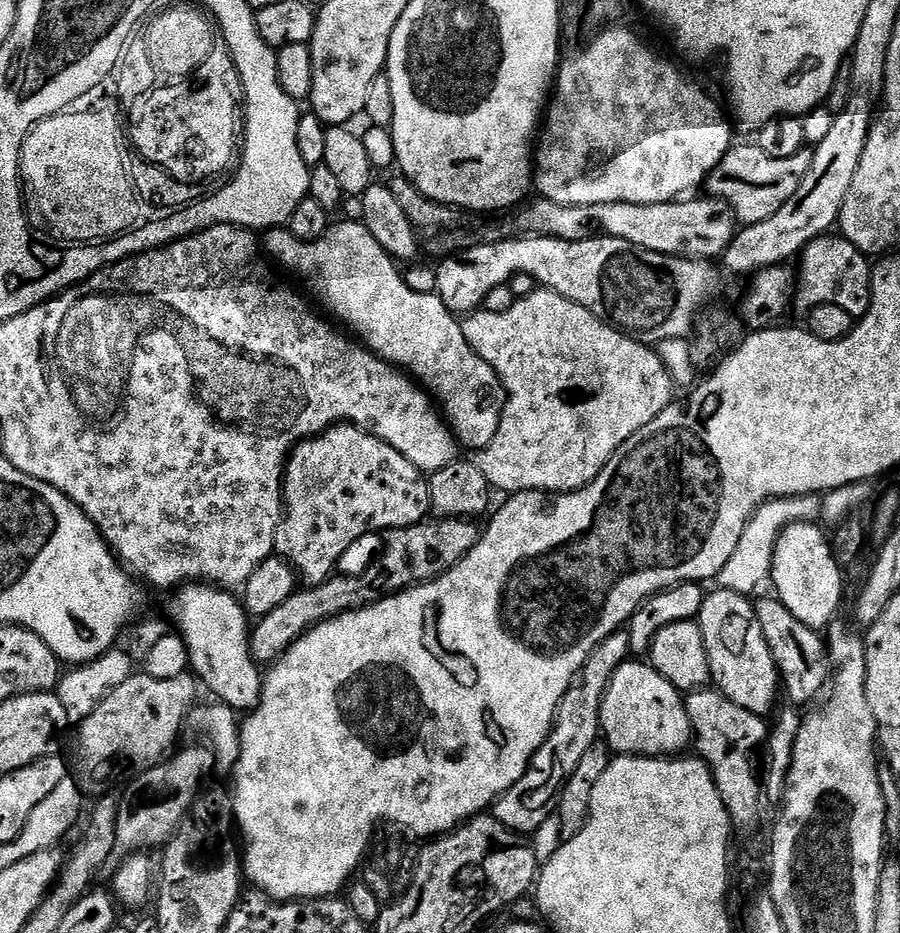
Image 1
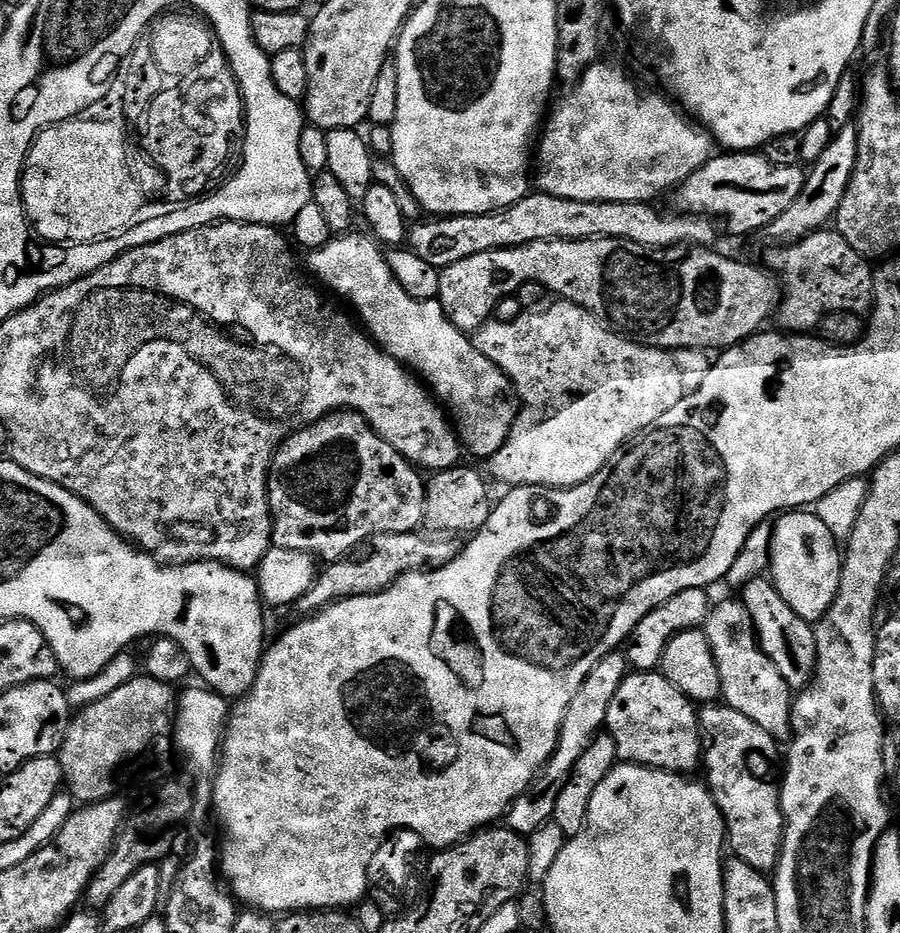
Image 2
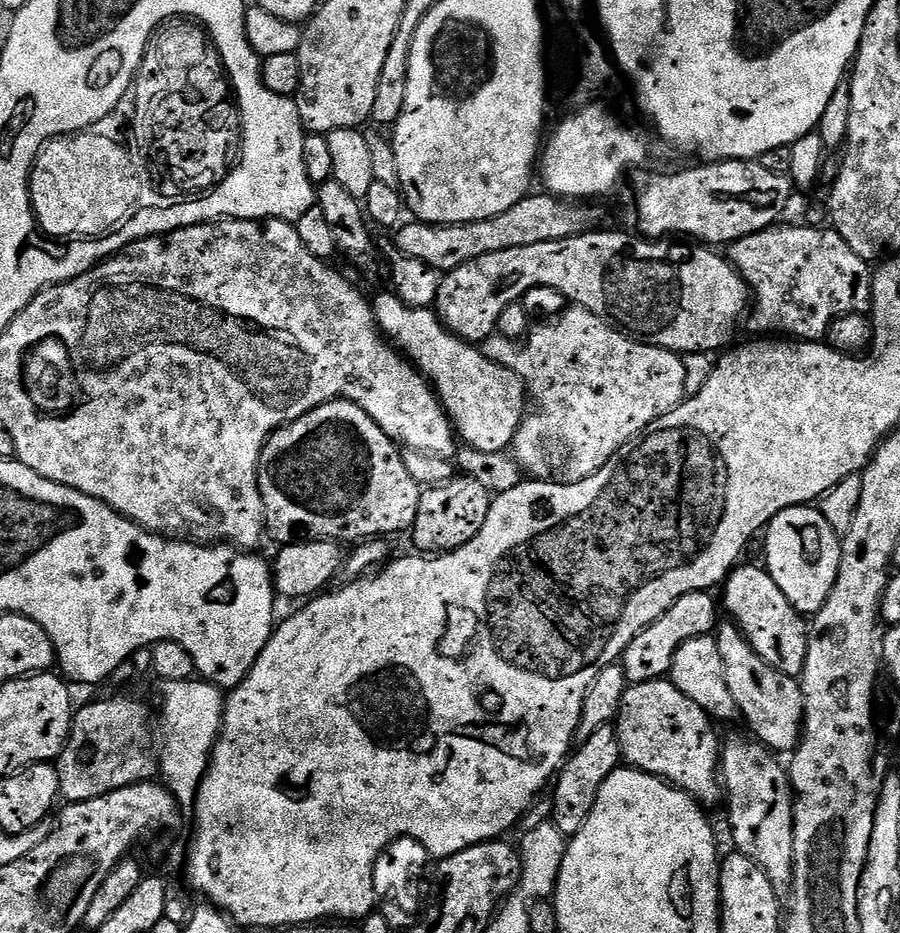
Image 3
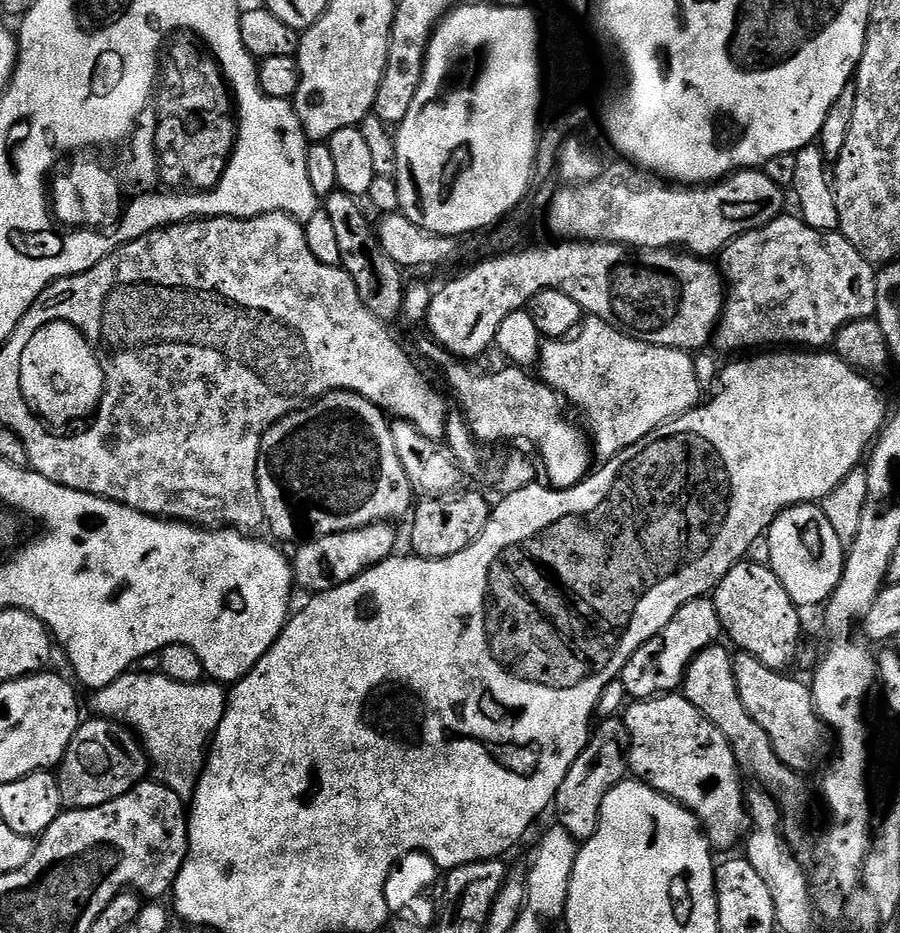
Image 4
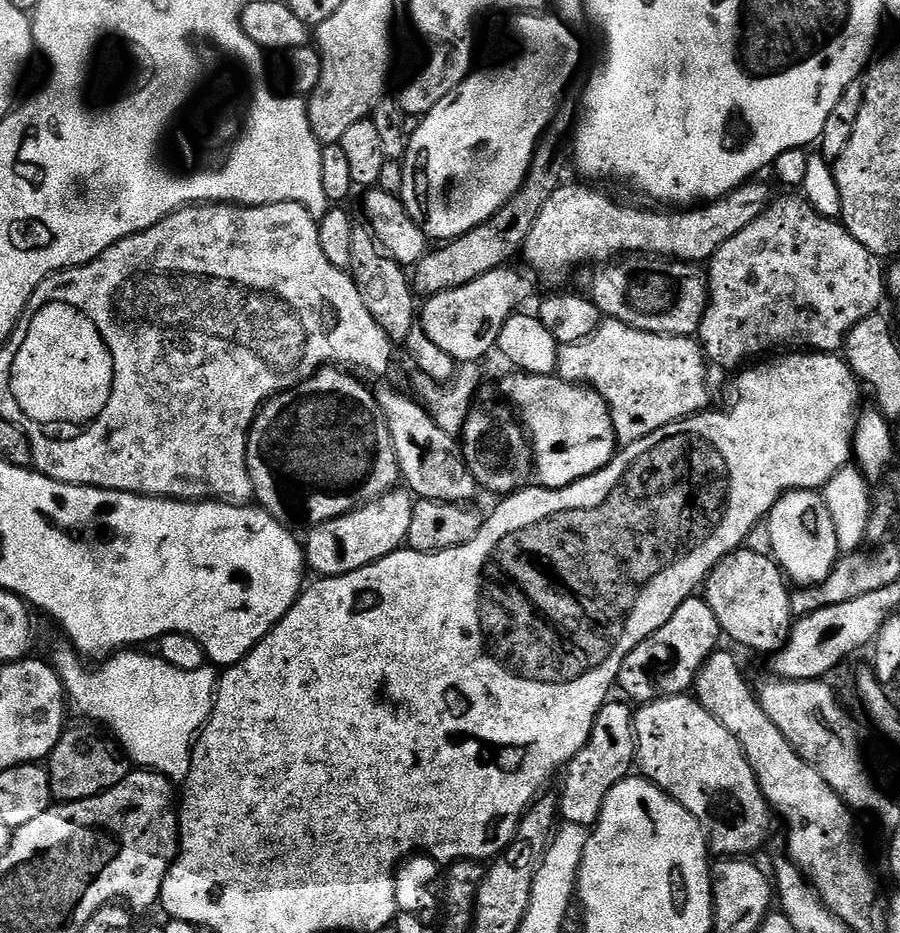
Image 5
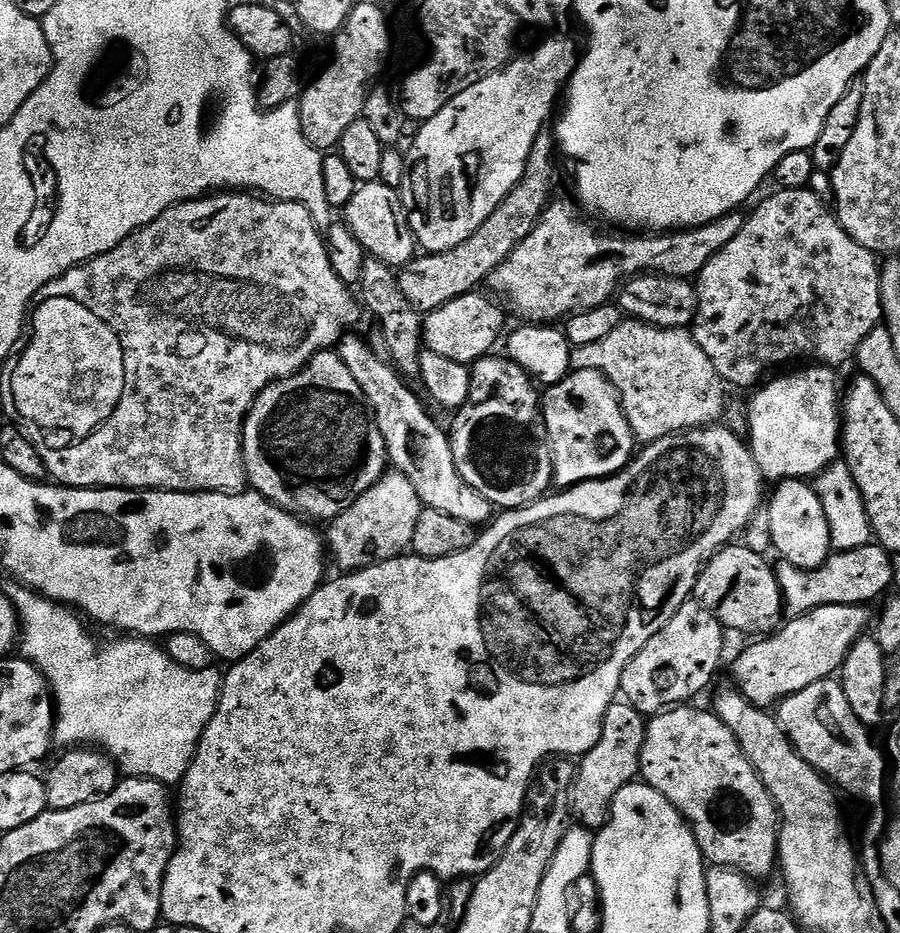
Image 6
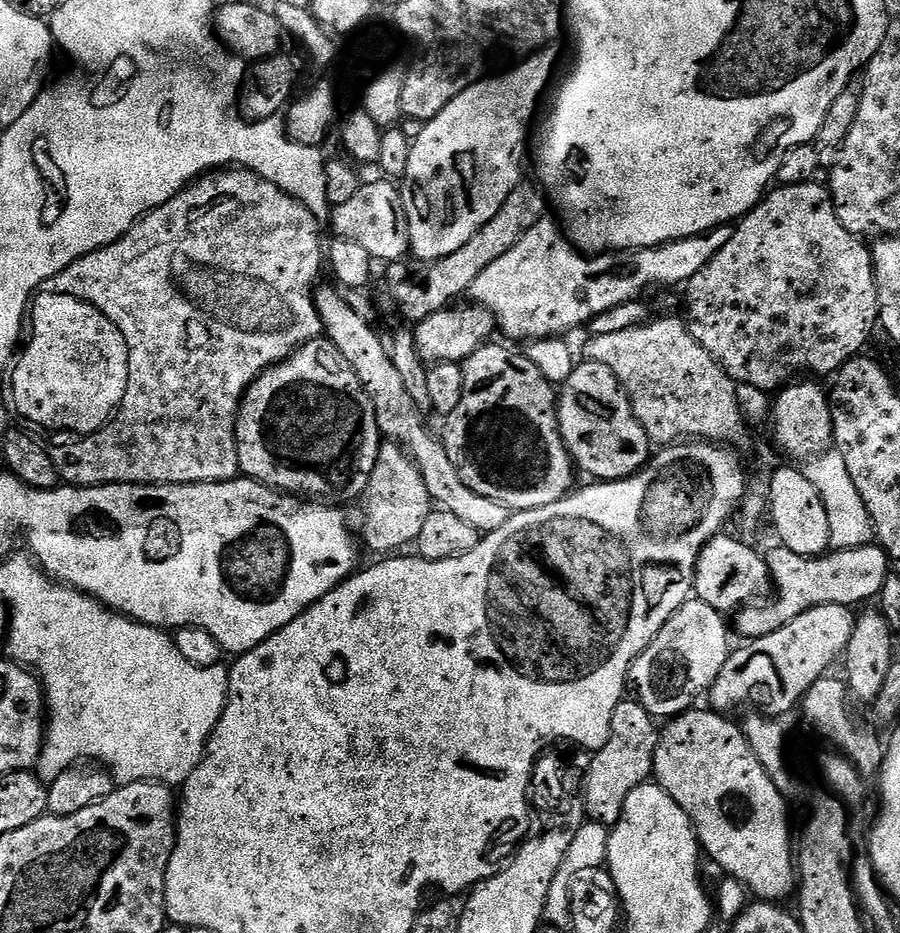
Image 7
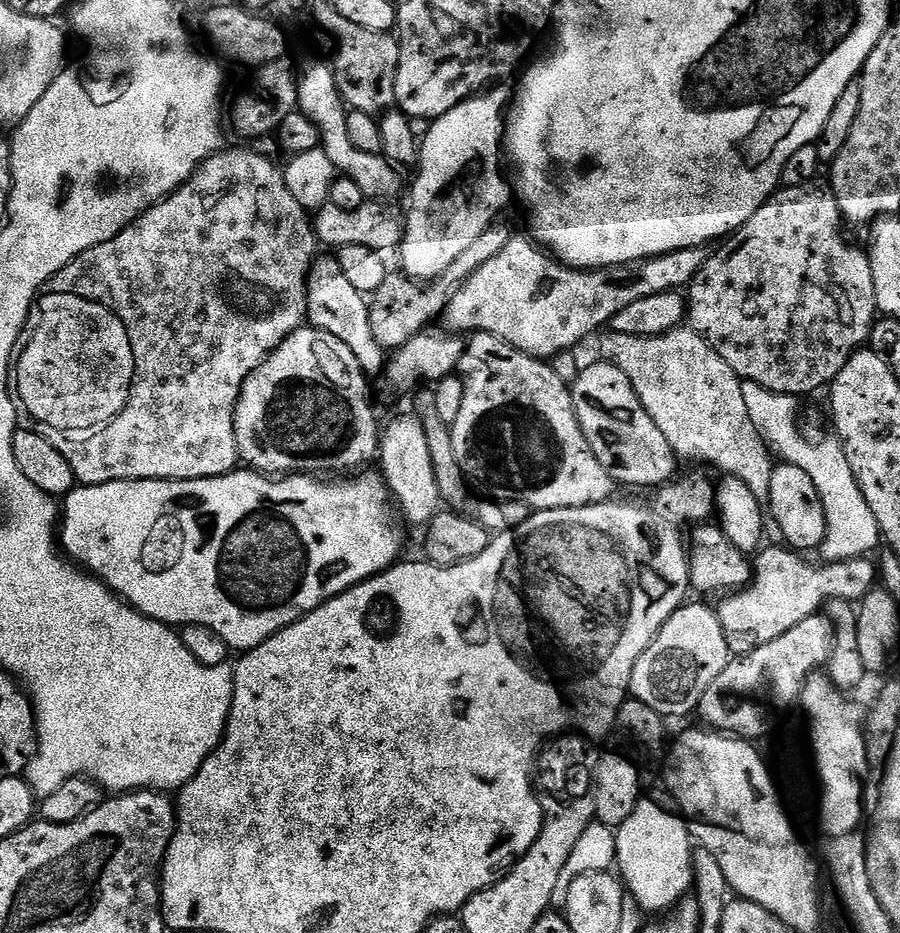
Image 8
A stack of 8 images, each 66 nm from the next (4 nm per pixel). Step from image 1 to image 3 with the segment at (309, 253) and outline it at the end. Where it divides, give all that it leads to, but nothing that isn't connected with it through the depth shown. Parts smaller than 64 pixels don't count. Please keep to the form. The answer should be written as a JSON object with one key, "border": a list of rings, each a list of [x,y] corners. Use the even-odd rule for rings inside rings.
{"border":[[[390,294],[390,296],[380,296],[374,300],[374,311],[377,328],[432,385],[441,404],[444,405],[445,412],[448,413],[455,435],[467,447],[476,451],[505,451],[511,445],[512,439],[515,438],[516,432],[520,429],[521,421],[526,416],[526,410],[524,410],[526,389],[523,378],[514,374],[514,370],[489,360],[479,347],[469,344],[466,340],[458,339],[453,332],[448,331],[441,324],[439,315],[431,307],[408,308],[396,294]]]}

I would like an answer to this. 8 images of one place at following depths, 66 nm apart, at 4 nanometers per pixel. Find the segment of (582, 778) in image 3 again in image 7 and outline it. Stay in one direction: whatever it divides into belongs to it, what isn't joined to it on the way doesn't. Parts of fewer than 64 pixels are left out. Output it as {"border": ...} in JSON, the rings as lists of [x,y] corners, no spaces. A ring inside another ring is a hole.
{"border":[[[635,698],[621,700],[610,722],[610,738],[606,746],[595,749],[593,756],[596,757],[589,759],[586,764],[582,807],[591,823],[611,826],[618,822],[622,806],[626,806],[626,798],[630,798],[638,786],[653,779],[652,763],[659,740],[658,724],[650,713]]]}

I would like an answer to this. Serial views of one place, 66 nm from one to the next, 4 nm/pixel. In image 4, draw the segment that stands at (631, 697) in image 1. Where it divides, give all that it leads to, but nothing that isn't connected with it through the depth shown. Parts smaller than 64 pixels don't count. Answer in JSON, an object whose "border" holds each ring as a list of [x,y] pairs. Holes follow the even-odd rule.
{"border":[[[665,694],[629,703],[622,716],[622,728],[626,733],[627,771],[635,779],[643,780],[656,792],[669,796],[693,812],[713,849],[732,848],[739,840],[741,843],[747,837],[750,821],[746,788],[740,785],[742,769],[736,763],[734,750],[730,742],[726,742],[722,730],[715,728],[701,712],[694,710],[683,694]]]}

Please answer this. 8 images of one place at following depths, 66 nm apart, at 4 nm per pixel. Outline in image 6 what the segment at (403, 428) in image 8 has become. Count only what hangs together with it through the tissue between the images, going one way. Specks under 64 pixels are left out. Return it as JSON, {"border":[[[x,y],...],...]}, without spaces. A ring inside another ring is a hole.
{"border":[[[395,470],[385,472],[379,482],[370,486],[370,490],[366,490],[366,494],[362,494],[362,498],[358,498],[358,502],[354,502],[354,506],[350,506],[350,510],[334,517],[327,525],[326,548],[330,553],[331,563],[333,560],[340,570],[359,570],[387,560],[395,560],[405,550],[411,549],[414,526],[418,526],[421,511],[422,505],[414,486],[410,486],[410,478],[406,478],[406,474]]]}

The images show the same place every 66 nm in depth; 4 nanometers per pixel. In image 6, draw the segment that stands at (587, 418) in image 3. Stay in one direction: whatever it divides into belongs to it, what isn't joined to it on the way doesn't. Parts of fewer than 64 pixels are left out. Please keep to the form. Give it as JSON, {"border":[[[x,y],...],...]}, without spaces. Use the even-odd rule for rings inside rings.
{"border":[[[631,318],[625,319],[613,333],[606,335],[606,338],[602,338],[601,341],[573,347],[572,366],[573,369],[590,370],[593,368],[598,370],[616,387],[616,392],[620,396],[620,404],[624,407],[624,417],[630,422],[632,433],[634,433],[641,445],[652,444],[656,440],[674,435],[675,432],[689,432],[691,428],[707,428],[715,425],[719,421],[716,419],[724,412],[724,391],[726,391],[726,385],[714,370],[714,362],[710,362],[710,358],[706,358],[706,354],[702,354],[702,346],[698,346],[698,342],[692,337],[691,331],[682,328],[656,328],[652,324],[641,324],[640,321]]]}

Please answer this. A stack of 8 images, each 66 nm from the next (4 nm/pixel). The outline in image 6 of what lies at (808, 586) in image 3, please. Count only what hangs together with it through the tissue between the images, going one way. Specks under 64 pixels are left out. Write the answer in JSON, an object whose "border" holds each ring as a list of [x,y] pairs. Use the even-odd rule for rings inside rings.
{"border":[[[782,480],[775,485],[776,493],[768,504],[768,532],[772,535],[772,544],[780,551],[781,561],[794,565],[795,568],[817,568],[828,561],[833,551],[830,542],[830,526],[826,522],[826,510],[818,498],[815,487],[804,480]]]}

